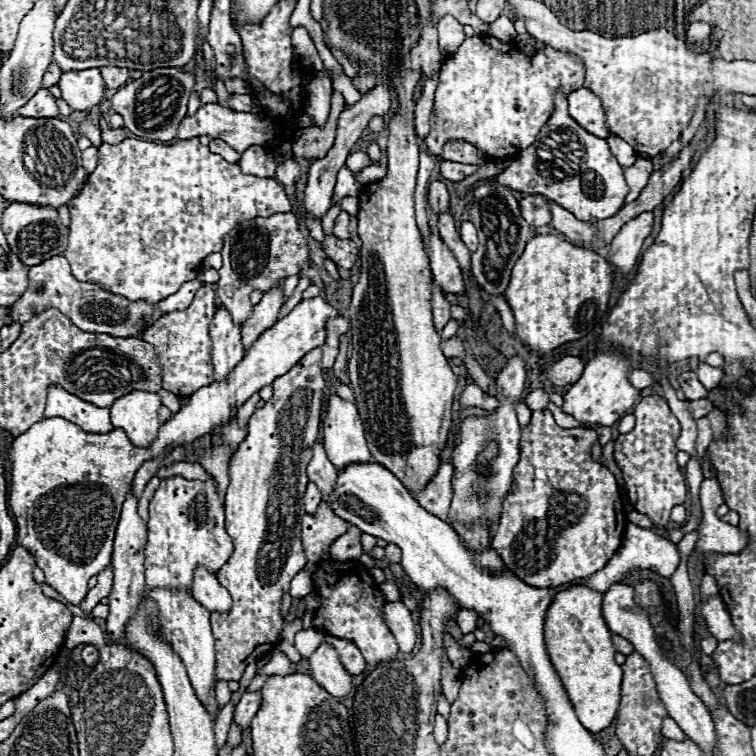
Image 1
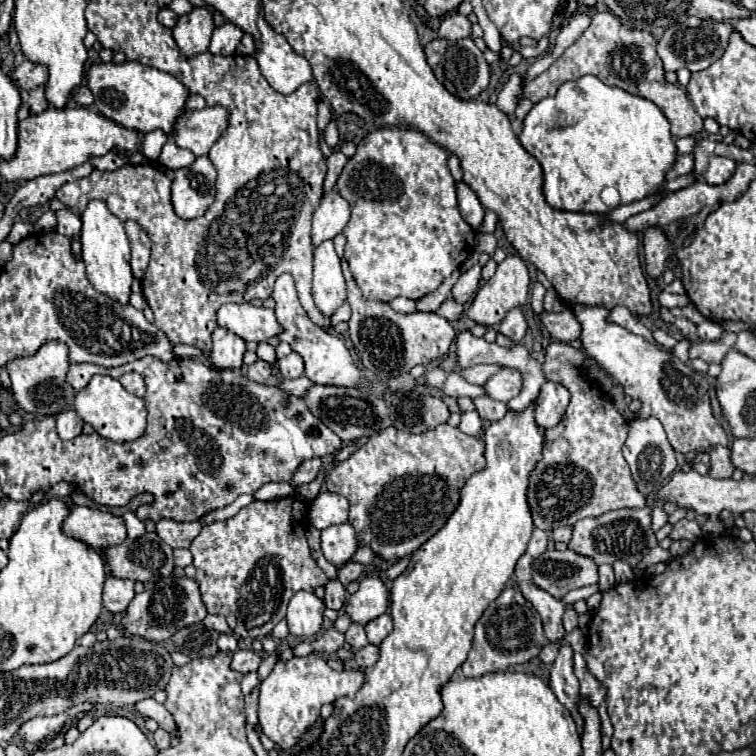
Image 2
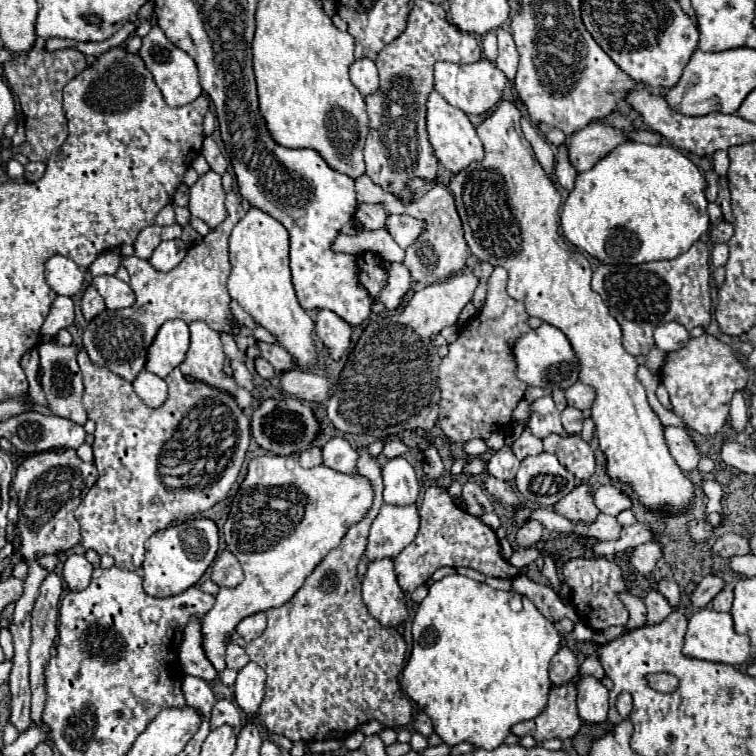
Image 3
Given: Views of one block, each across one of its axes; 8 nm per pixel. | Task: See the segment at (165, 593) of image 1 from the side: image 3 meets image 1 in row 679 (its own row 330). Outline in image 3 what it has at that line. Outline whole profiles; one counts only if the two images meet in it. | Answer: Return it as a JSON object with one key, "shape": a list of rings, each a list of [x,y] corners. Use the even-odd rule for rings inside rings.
{"shape":[[[196,320],[190,324],[190,348],[186,360],[180,364],[184,376],[192,376],[200,382],[206,382],[218,390],[234,392],[236,382],[222,374],[224,364],[224,346],[220,334],[212,330],[206,322]]]}

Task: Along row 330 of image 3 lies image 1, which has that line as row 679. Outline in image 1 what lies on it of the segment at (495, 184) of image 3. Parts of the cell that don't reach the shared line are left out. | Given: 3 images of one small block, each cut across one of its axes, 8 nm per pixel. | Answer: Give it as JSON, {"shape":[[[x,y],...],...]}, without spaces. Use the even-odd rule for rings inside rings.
{"shape":[[[572,586],[560,592],[548,608],[544,640],[550,660],[562,678],[578,720],[594,734],[612,724],[620,702],[622,670],[614,662],[616,648],[612,636],[602,618],[602,592],[594,592],[586,586]]]}

